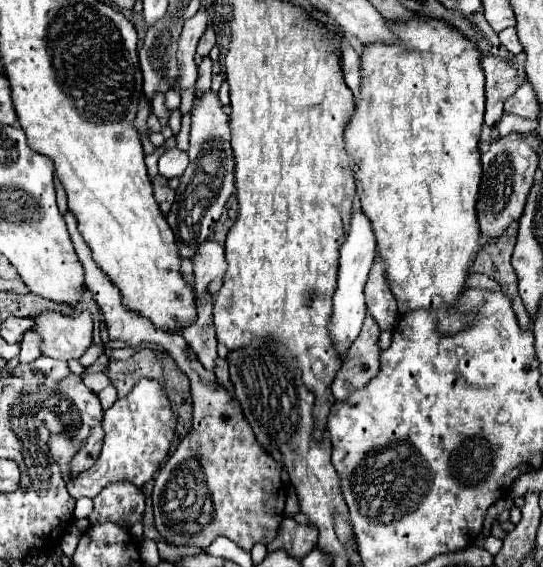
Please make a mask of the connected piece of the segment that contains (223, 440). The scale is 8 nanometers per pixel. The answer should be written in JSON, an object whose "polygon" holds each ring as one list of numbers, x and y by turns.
{"polygon":[[68,209,64,213,76,255,86,271,86,287,98,307,104,311,110,339,120,339,130,347,138,343,162,345,190,379,190,393,194,405,194,423,190,433,180,441,178,449,170,455,168,463,160,469,154,481,154,521,160,535,178,547,194,545,206,549,216,537,228,537,244,551,252,545,274,541,278,527,284,519,286,489,280,479,280,465,256,441,256,435,238,407,238,401,218,383,216,375,202,367,200,361,188,357,188,345,180,333,164,333,138,315,122,307,118,289,98,269,92,259,90,247,78,231,78,219]]}

